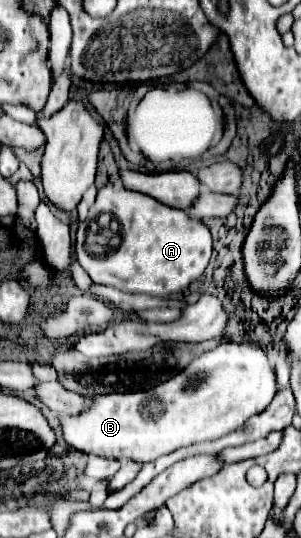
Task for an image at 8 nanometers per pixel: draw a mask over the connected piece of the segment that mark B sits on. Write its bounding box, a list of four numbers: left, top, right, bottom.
[62,342,276,462]

